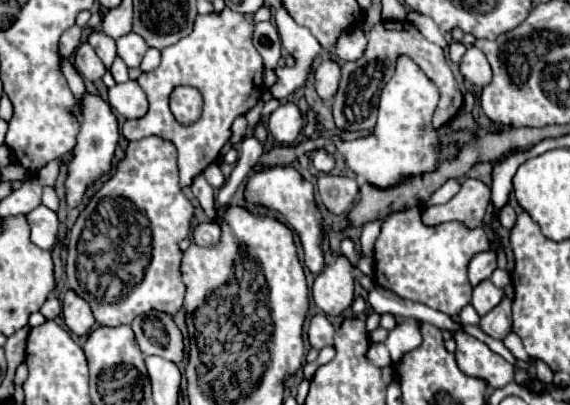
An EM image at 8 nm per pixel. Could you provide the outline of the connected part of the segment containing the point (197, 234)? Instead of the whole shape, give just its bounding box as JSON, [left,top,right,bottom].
[192,222,220,246]

